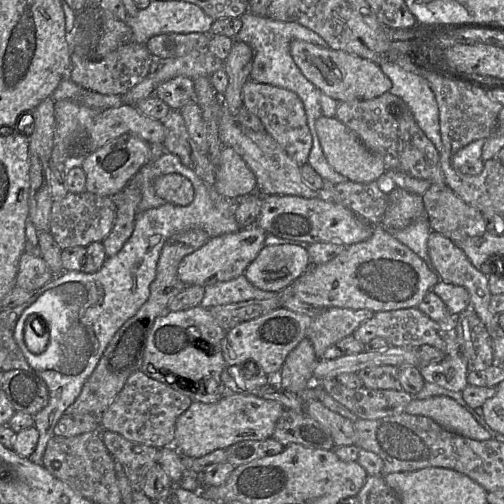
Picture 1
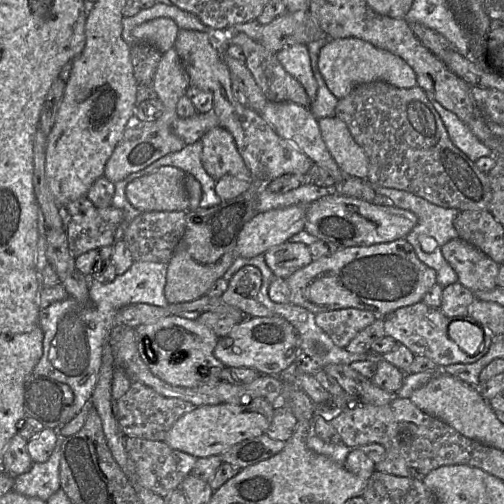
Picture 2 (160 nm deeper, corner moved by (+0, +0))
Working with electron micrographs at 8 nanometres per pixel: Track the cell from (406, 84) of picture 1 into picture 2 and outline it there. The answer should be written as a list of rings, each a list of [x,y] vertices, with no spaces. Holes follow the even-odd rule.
[[[427,93],[427,96],[440,115],[453,144],[470,160],[475,162],[481,157],[494,156],[493,151],[482,143],[455,113],[441,105],[432,94]]]

